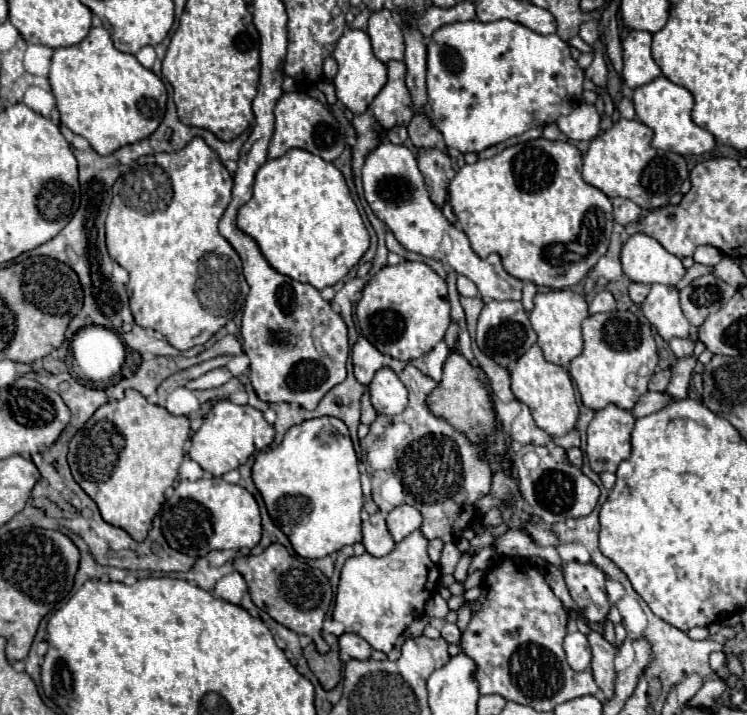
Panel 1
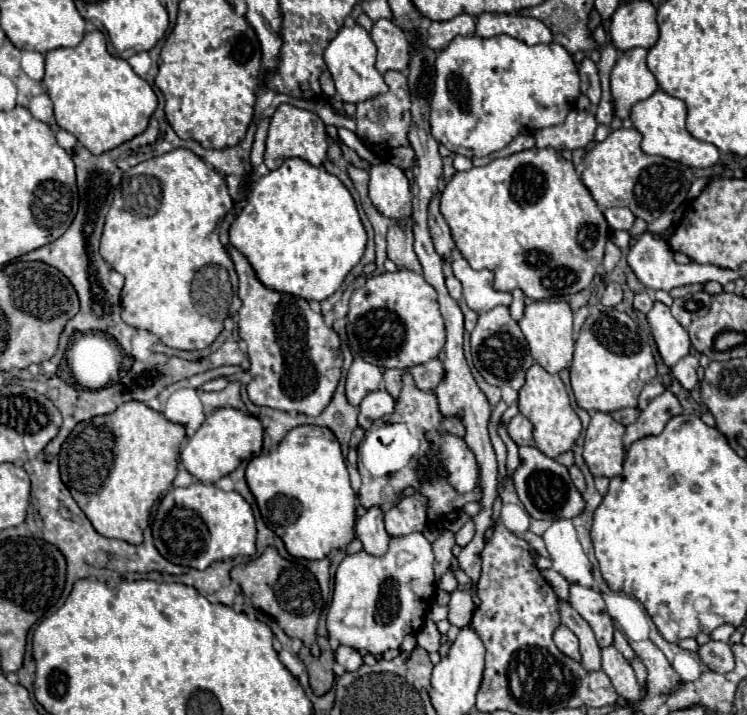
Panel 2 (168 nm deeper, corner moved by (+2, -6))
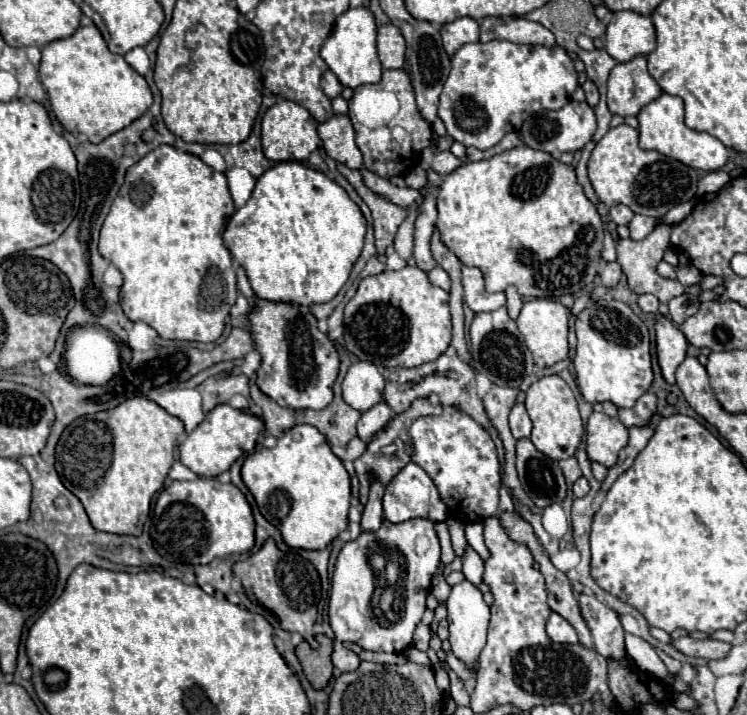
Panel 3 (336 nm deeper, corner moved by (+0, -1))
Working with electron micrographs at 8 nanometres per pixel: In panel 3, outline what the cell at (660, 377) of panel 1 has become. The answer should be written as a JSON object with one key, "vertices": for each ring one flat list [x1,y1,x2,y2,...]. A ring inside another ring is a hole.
{"vertices":[[644,393,638,401,636,401,636,405,630,409,630,411,622,411,622,409,618,409,618,419,622,421,622,425,624,427,644,427,644,425,648,425,650,421,652,421,652,417,654,417,654,413,656,413,656,395,654,393]]}

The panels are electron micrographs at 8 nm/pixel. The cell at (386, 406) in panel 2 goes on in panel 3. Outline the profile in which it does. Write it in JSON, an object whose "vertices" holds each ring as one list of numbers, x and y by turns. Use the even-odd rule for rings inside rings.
{"vertices":[[384,401,378,403,378,405,374,405,358,421,358,437,364,443,370,443,376,433,380,433,382,429,386,429,386,425,390,423,392,417,394,417,394,413,392,413,392,409]]}

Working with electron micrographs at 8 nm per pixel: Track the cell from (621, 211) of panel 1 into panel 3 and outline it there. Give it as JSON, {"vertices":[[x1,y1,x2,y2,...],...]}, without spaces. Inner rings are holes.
{"vertices":[[614,205,614,207,610,207,610,217,616,225,628,225,634,217,634,211,626,205]]}

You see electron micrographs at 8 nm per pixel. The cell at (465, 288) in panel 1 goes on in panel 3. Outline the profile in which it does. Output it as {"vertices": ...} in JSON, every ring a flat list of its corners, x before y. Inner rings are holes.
{"vertices":[[438,265,428,271,428,279,430,279,432,285,436,285,436,287,440,287,444,291,450,289,450,277,448,277,448,273,442,267,438,267]]}

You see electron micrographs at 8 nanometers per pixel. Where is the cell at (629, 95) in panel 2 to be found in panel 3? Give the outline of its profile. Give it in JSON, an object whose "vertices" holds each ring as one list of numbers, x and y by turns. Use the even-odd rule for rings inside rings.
{"vertices":[[644,57,618,63,608,79,608,109,614,115,638,115,642,107,660,95,658,83,650,77]]}

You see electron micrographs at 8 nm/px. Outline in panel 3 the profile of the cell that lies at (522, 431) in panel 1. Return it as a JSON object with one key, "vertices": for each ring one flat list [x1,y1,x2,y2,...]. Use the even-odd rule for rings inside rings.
{"vertices":[[516,403,510,411,510,429,512,429,512,435,516,439,520,437,530,437,530,431,532,431,532,421,526,413,526,407,524,403]]}

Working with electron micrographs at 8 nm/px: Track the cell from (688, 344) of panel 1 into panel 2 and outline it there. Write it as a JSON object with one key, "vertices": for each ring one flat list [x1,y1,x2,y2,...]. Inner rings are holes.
{"vertices":[[688,354,688,356,680,358,680,360,672,366,672,374,676,376,676,380,678,380,686,390,692,390,692,388,698,384,696,368,698,368,698,358,692,356,692,354]]}

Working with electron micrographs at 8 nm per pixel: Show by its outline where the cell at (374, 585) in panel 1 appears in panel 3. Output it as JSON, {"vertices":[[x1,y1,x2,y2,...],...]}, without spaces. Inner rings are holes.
{"vertices":[[420,517,404,523,390,523,384,519,378,531,362,531,358,539,344,543,334,565,330,607,328,607,330,627,338,641,358,643,366,651,386,651,386,653,400,653,406,647,410,647,412,635,426,609,426,595,430,591,430,581,440,565,440,541,434,525,436,521]]}

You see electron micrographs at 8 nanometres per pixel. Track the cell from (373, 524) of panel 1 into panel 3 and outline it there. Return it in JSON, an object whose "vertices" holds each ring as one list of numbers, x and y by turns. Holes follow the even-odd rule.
{"vertices":[[370,475,370,497,368,503,364,507,364,515,362,515,362,529,380,529,382,525,382,495,384,495,384,485]]}

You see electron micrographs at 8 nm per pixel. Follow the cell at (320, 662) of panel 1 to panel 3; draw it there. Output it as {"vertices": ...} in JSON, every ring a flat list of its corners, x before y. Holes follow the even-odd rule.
{"vertices":[[306,641,296,647,296,657,304,669,306,679,314,689,324,689,332,679,332,661,330,653,324,649,312,649]]}

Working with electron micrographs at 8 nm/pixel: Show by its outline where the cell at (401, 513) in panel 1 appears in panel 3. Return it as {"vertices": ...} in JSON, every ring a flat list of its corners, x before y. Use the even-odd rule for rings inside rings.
{"vertices":[[408,463,388,485,384,493,384,517,392,523,402,523,414,517,430,517,446,521,446,505,438,497,438,489,418,465]]}

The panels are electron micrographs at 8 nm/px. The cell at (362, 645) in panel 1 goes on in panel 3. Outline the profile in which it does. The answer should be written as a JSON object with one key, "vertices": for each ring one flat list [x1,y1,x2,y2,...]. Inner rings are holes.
{"vertices":[[336,645,334,653,332,653,332,663,342,673,348,673,348,671,356,671,358,669,360,659,358,659,358,655,354,651,350,651,350,649,342,647,342,645]]}

